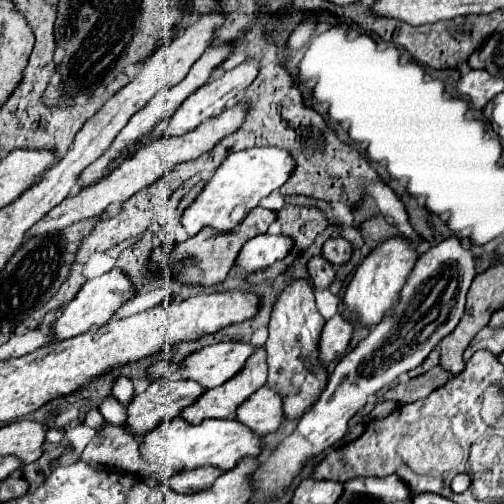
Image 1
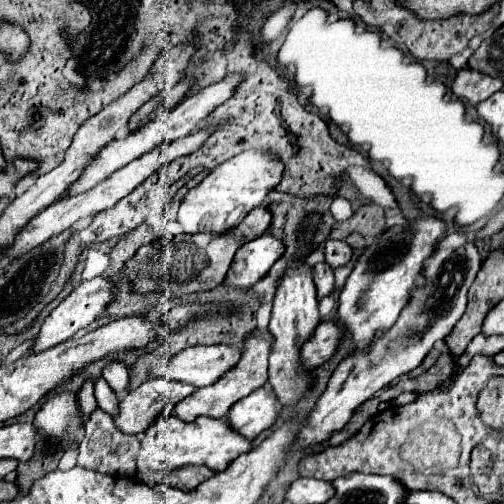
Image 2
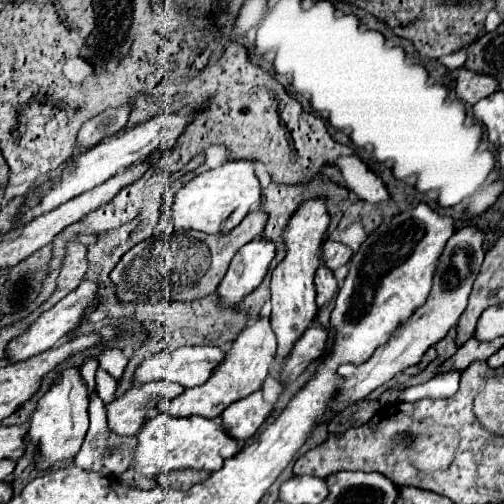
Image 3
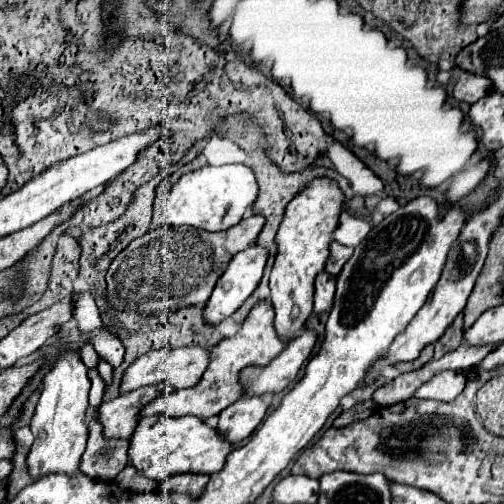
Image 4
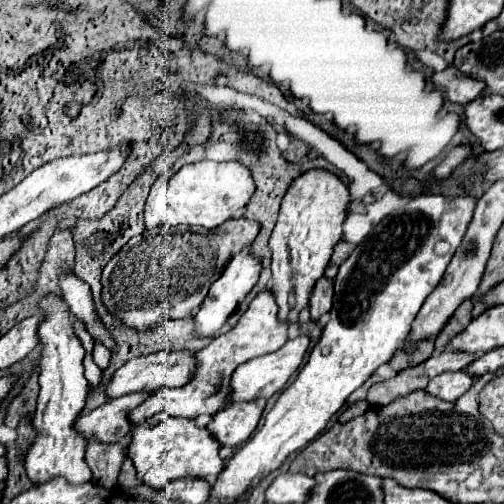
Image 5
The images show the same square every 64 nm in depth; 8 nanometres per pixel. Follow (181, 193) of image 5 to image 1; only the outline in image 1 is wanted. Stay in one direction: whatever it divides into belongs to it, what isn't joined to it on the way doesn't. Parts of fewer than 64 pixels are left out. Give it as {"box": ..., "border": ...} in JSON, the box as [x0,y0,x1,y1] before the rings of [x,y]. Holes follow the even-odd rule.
{"box":[182,148,296,236],"border":[[[248,148],[230,154],[214,172],[202,194],[182,214],[182,226],[190,236],[196,236],[206,226],[218,232],[234,230],[262,198],[278,190],[292,176],[294,168],[296,160],[282,148]]]}

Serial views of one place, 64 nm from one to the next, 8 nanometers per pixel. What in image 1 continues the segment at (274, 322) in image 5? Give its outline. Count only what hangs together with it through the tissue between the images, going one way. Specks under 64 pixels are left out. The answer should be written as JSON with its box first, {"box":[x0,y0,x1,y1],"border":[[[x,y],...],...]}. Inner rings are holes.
{"box":[182,348,266,424],"border":[[[256,348],[248,364],[226,384],[206,390],[192,406],[184,408],[182,418],[190,424],[200,424],[206,418],[234,418],[236,408],[266,384],[266,350]]]}

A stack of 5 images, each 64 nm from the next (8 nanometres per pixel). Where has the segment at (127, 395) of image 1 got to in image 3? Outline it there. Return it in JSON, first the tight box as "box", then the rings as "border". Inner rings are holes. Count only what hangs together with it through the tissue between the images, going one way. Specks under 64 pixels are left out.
{"box":[100,348,128,382],"border":[[[100,348],[100,368],[114,376],[118,382],[124,374],[128,358],[122,354],[120,348]]]}

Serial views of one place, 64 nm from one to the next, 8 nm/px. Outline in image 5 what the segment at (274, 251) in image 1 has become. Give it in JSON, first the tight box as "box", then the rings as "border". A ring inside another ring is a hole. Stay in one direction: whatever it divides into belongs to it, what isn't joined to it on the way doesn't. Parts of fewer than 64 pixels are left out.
{"box":[196,252,262,338],"border":[[[240,252],[240,254],[232,256],[232,260],[228,262],[222,276],[210,286],[210,292],[208,292],[202,308],[196,314],[196,332],[198,332],[198,336],[212,338],[212,336],[218,334],[220,326],[228,320],[228,316],[236,310],[236,306],[246,298],[246,294],[256,286],[260,270],[262,270],[262,264],[260,264],[258,256],[248,254],[248,252]]]}

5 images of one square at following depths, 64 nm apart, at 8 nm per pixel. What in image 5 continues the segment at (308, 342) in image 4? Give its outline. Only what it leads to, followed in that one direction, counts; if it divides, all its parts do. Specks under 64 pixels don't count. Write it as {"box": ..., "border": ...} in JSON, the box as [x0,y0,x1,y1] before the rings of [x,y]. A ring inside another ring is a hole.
{"box":[228,334,310,402],"border":[[[302,334],[294,340],[288,340],[278,352],[254,358],[254,360],[238,366],[236,372],[232,374],[232,392],[228,396],[228,402],[250,402],[250,400],[258,400],[258,398],[270,398],[272,394],[280,392],[286,386],[286,382],[290,380],[290,376],[302,364],[308,344],[310,344],[310,336]]]}

